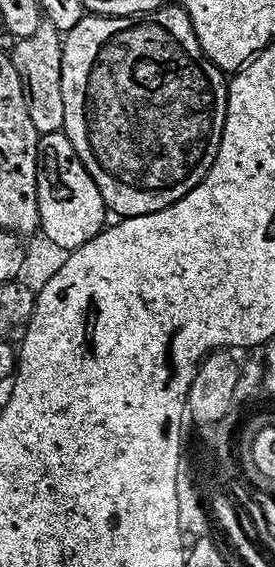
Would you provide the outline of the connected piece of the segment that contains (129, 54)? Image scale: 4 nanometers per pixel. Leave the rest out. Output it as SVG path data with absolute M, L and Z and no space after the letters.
M85 16L76 28L66 34L62 86L66 86L68 96L84 96L88 154L92 156L98 172L94 178L112 178L100 180L98 184L105 207L111 213L113 210L120 214L116 216L121 219L137 218L171 203L174 194L168 189L178 185L195 166L205 165L224 127L228 86L221 71L211 64L205 65L199 57L196 59L182 43L175 42L176 38L163 25L143 26L143 21L136 20L131 23L133 26L128 26L130 22L127 18L99 17Z

